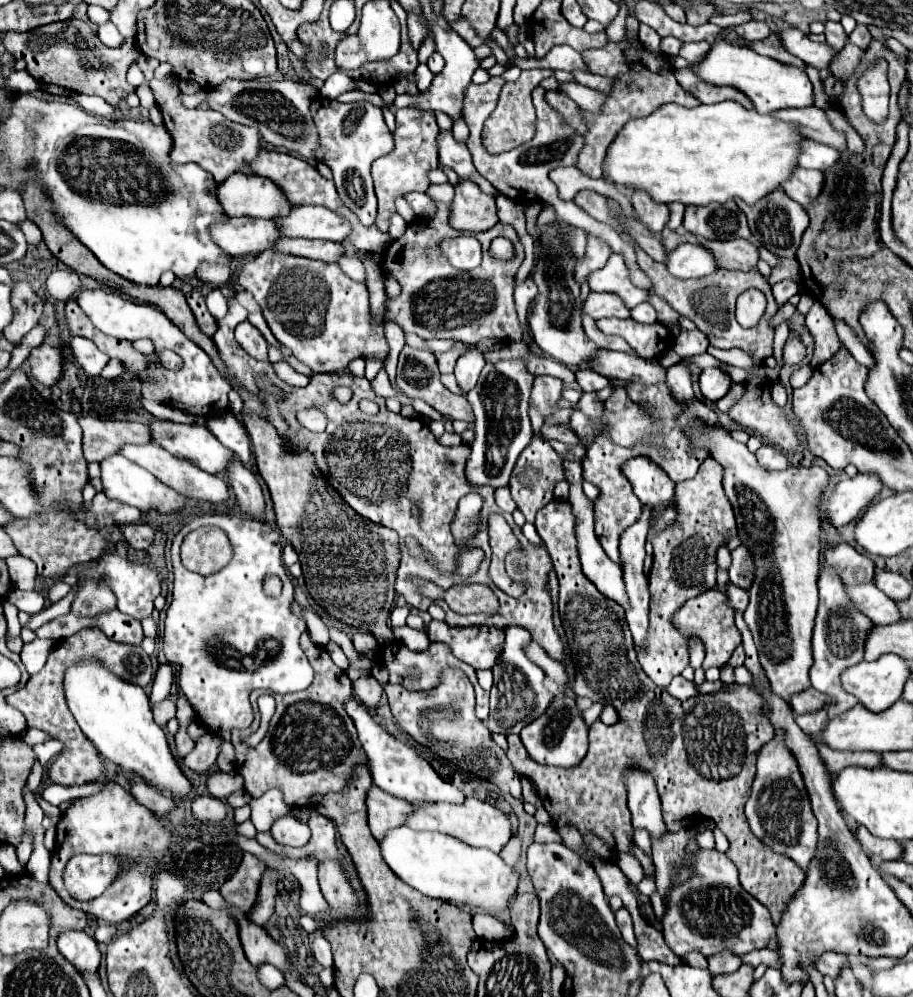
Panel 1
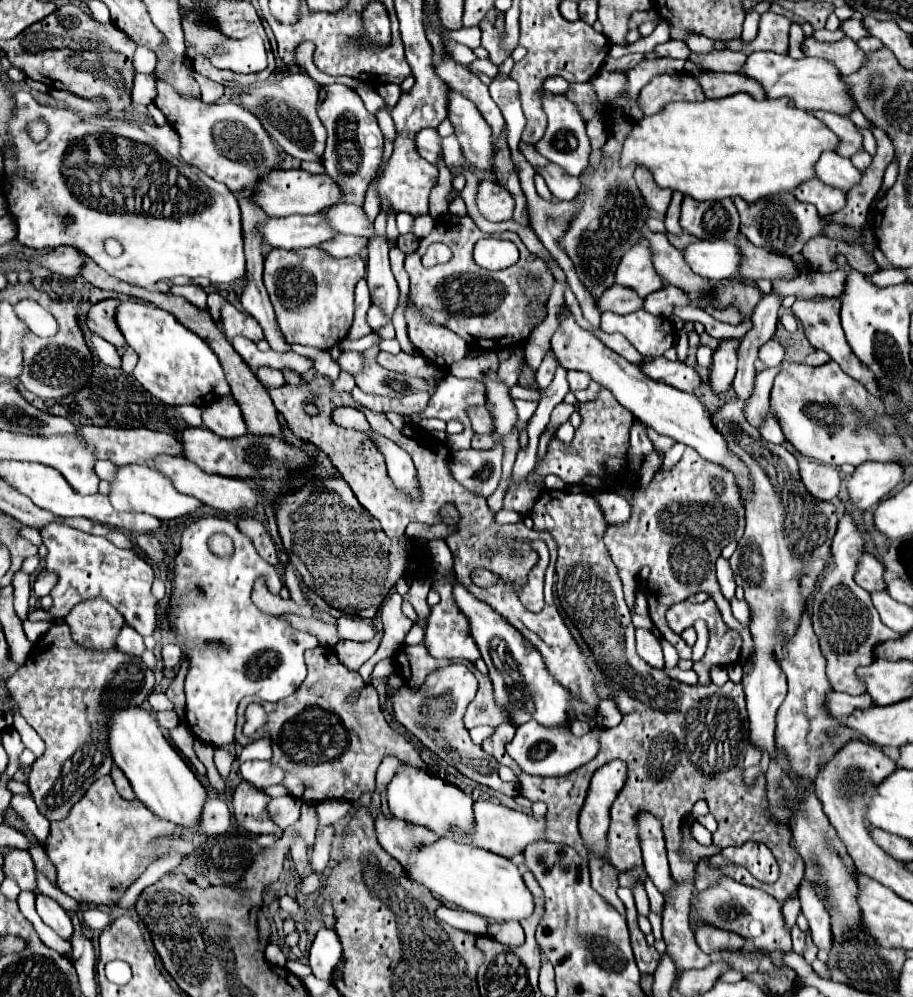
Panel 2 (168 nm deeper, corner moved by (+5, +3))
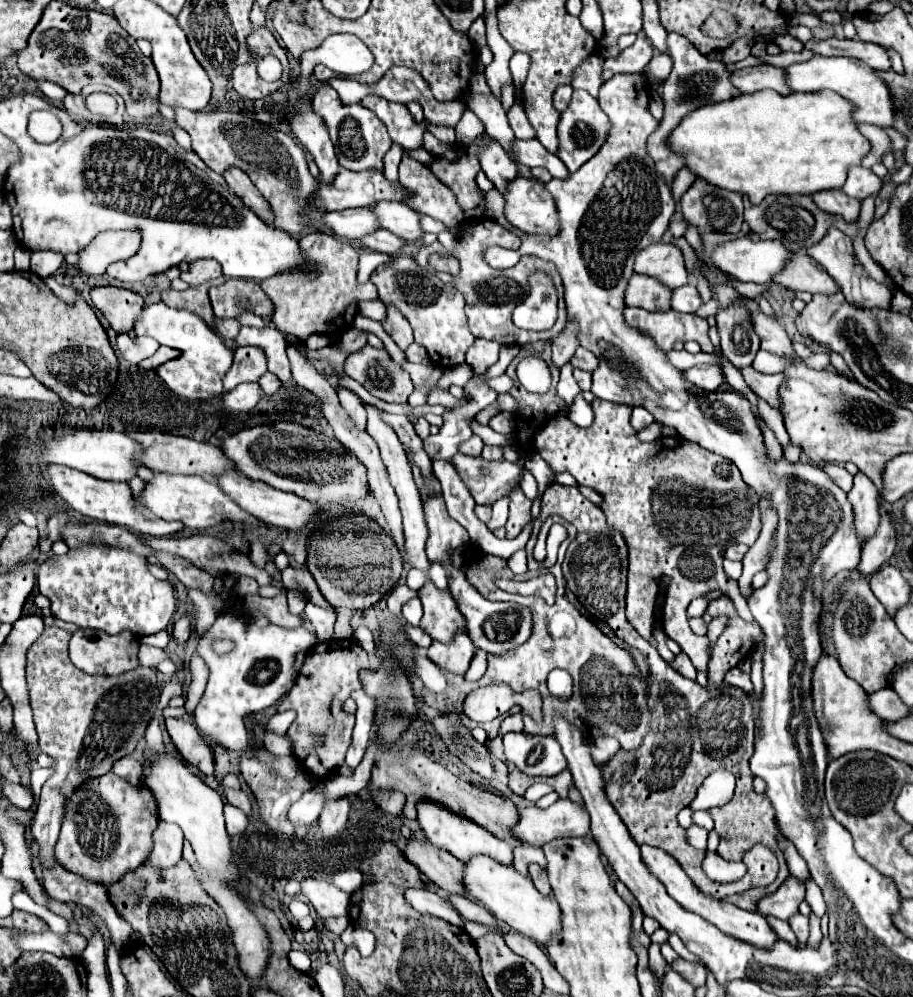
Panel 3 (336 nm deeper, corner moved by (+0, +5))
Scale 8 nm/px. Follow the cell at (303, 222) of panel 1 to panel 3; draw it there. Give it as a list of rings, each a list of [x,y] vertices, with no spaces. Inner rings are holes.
[[[379,201],[369,209],[375,213],[381,229],[391,231],[405,241],[417,241],[423,235],[419,227],[421,215],[409,209],[403,201]]]

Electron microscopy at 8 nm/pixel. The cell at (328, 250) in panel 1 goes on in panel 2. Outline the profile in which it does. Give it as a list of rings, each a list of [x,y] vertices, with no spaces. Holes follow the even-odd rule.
[[[336,235],[334,239],[322,243],[320,247],[324,251],[330,251],[332,257],[348,257],[348,255],[356,255],[362,249],[366,249],[368,239],[366,237],[356,237],[356,235]]]

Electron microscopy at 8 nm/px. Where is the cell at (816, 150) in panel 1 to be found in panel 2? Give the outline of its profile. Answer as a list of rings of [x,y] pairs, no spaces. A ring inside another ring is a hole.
[[[824,153],[820,157],[820,161],[816,163],[816,175],[820,181],[824,181],[826,185],[840,189],[840,191],[850,191],[850,187],[858,185],[858,181],[862,179],[862,171],[858,171],[850,159],[838,155],[838,153]]]

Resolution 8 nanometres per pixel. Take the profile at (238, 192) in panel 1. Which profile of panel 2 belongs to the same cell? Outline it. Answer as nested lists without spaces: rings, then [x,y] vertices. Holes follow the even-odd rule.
[[[288,169],[288,171],[272,171],[270,175],[266,175],[258,185],[258,193],[252,193],[252,197],[270,217],[286,217],[286,215],[310,215],[326,211],[330,203],[340,203],[342,191],[338,191],[338,185],[326,173],[312,175],[302,169]]]

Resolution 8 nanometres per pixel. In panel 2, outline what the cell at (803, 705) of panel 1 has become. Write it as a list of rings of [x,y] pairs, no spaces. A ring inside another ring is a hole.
[[[832,693],[828,697],[828,709],[836,717],[848,717],[854,711],[866,709],[866,707],[874,707],[874,699],[870,699],[870,695],[866,695],[866,693],[862,693],[858,697],[852,697],[846,693]]]

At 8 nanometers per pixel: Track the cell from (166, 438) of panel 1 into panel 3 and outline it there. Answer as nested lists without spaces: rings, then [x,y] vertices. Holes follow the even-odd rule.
[[[271,423],[225,435],[221,441],[225,457],[247,479],[263,481],[279,491],[295,493],[313,503],[357,501],[367,495],[367,471],[353,459],[337,439],[315,433],[295,423]]]

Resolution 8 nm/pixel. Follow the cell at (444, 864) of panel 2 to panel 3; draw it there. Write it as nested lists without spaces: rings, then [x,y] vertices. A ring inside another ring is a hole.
[[[473,855],[463,867],[461,881],[473,901],[481,903],[487,911],[491,911],[497,921],[507,923],[511,929],[527,935],[529,939],[545,945],[547,937],[559,931],[559,905],[555,897],[541,895],[535,889],[533,881],[521,875],[513,865],[497,863],[495,859],[485,855]]]

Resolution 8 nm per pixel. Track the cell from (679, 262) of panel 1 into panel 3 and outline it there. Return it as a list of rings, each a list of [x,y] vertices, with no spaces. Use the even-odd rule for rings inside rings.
[[[739,237],[739,239],[727,241],[723,245],[717,245],[711,253],[711,265],[737,281],[769,283],[771,277],[783,267],[783,263],[789,255],[791,253],[779,241],[761,241],[761,239],[751,239],[751,237]]]

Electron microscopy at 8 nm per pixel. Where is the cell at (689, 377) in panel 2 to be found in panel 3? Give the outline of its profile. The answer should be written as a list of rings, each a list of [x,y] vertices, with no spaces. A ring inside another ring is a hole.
[[[695,365],[683,371],[683,377],[705,391],[717,391],[719,385],[725,381],[719,365]]]

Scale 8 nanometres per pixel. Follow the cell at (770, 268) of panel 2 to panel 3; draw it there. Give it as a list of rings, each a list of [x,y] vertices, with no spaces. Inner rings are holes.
[[[795,253],[795,257],[791,255],[783,269],[773,277],[775,283],[791,289],[791,291],[809,291],[809,293],[835,293],[839,291],[839,287],[831,281],[829,273],[815,261],[811,261],[811,257],[807,257],[807,253]]]

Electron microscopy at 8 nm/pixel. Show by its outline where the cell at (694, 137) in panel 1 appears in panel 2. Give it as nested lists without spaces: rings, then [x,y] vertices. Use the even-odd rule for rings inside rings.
[[[738,93],[700,103],[670,103],[658,115],[644,117],[634,123],[630,137],[624,141],[620,163],[622,167],[630,163],[646,165],[660,187],[670,187],[672,191],[694,197],[696,201],[718,201],[740,195],[750,203],[772,193],[792,191],[804,181],[816,177],[814,165],[822,151],[836,151],[838,143],[840,139],[822,121],[818,121],[818,117],[794,107],[786,97],[756,101],[746,93]]]

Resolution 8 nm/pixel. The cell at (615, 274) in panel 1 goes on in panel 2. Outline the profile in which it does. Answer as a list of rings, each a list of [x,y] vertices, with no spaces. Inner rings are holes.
[[[648,243],[634,245],[620,261],[616,271],[616,283],[632,287],[638,295],[646,297],[664,287],[664,279],[654,271],[652,249]]]

